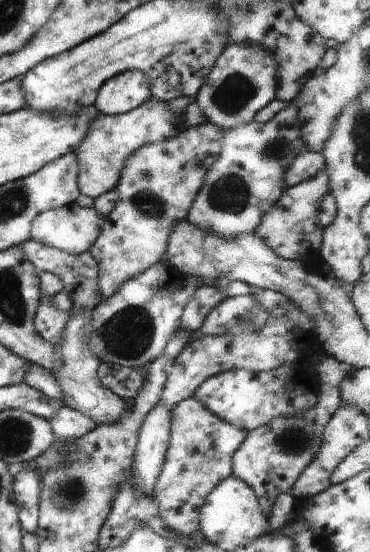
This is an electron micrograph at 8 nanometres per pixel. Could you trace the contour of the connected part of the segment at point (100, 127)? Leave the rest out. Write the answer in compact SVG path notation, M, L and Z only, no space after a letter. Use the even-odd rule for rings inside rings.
M154 97L138 108L118 116L97 113L86 139L73 152L78 157L80 193L95 199L112 189L117 189L125 162L134 154L134 151L148 143L172 138L183 131L184 127L181 116L171 112L163 102Z

